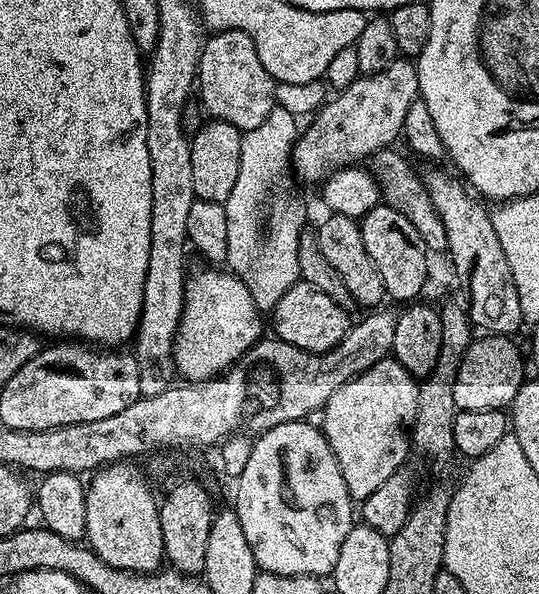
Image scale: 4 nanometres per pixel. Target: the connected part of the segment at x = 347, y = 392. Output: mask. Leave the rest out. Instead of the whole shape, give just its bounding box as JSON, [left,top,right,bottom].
[322,358,419,501]

